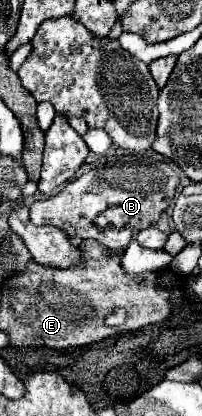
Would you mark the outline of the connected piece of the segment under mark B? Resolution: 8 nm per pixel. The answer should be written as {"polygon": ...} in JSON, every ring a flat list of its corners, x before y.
{"polygon":[[154,150,116,154,84,172,56,196,36,200,30,206,30,222,36,226,54,226,72,240,92,238,106,248,108,256,116,256,128,248,134,230,150,228,160,220,178,184,180,178,174,168]]}

